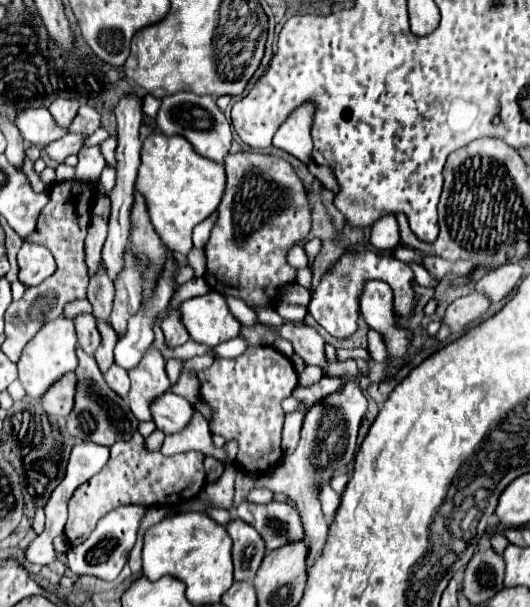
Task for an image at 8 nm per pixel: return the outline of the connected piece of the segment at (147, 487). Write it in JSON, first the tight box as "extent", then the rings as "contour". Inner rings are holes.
{"extent":[65,432,205,546],"contour":[[[135,432],[127,442],[115,442],[111,446],[111,458],[99,474],[89,482],[81,484],[69,500],[69,520],[65,524],[65,536],[71,546],[81,544],[93,532],[97,520],[117,506],[153,506],[163,502],[181,502],[199,494],[205,486],[203,454],[201,452],[181,452],[173,456],[163,456],[161,452],[151,452],[145,448],[145,438]]]}

